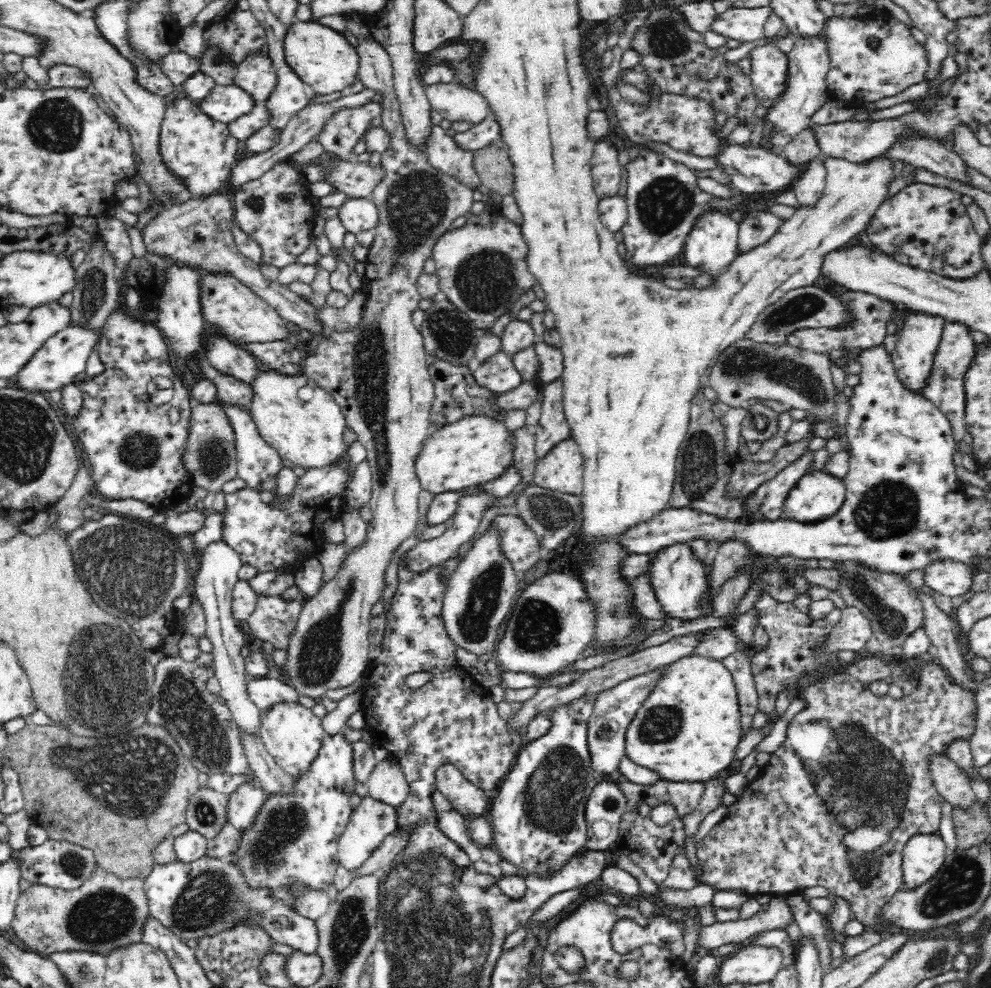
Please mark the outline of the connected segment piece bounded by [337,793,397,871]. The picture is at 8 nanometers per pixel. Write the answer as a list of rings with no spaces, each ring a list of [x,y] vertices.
[[[370,793],[361,798],[361,803],[352,811],[349,823],[338,840],[338,856],[342,866],[351,871],[358,868],[377,846],[382,845],[386,837],[397,830],[396,810],[397,807],[376,800]]]

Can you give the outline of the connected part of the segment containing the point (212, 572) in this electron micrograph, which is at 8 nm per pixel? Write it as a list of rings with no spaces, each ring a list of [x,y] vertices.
[[[220,539],[219,542],[211,543],[199,557],[201,563],[196,577],[195,596],[198,597],[206,616],[208,624],[206,637],[213,644],[213,674],[220,683],[218,698],[230,711],[233,721],[239,726],[240,730],[248,737],[258,739],[258,741],[263,743],[263,738],[261,738],[263,713],[250,699],[248,686],[251,677],[248,676],[246,670],[246,658],[242,655],[242,648],[248,643],[244,632],[238,628],[239,622],[234,617],[234,610],[231,604],[233,587],[239,580],[238,572],[243,565],[242,558],[238,552],[230,549],[223,542],[223,539]]]

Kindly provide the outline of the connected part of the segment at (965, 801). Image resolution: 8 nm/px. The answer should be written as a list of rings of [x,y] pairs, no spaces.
[[[944,751],[928,756],[927,769],[934,788],[953,806],[968,806],[975,798],[967,775]]]

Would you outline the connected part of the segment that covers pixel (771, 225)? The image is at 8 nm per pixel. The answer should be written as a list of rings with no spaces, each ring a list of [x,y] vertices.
[[[748,211],[746,218],[739,223],[737,242],[739,254],[750,252],[750,250],[770,240],[781,222],[769,211]]]

